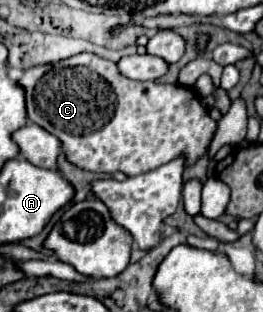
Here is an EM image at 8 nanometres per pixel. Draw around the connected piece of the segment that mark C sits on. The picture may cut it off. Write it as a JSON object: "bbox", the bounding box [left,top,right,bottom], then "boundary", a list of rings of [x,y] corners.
{"bbox":[17,53,217,175],"boundary":[[[79,53],[51,65],[35,65],[27,69],[17,83],[25,89],[27,119],[55,135],[61,141],[67,161],[85,171],[123,171],[125,175],[139,175],[153,171],[175,157],[183,157],[187,161],[185,167],[189,167],[207,153],[217,129],[217,121],[211,117],[211,111],[203,107],[199,93],[193,87],[127,79],[119,75],[113,61],[95,53]]]}

